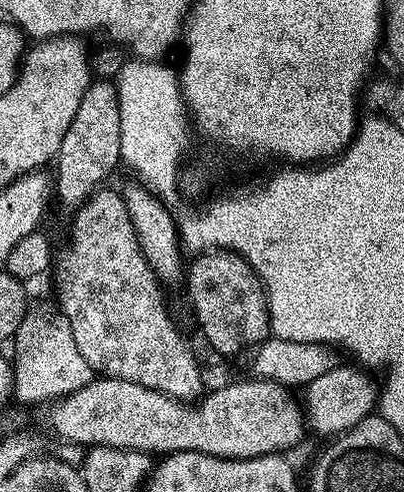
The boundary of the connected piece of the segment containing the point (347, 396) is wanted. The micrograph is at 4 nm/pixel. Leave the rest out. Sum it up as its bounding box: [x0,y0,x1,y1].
[304,364,379,437]

